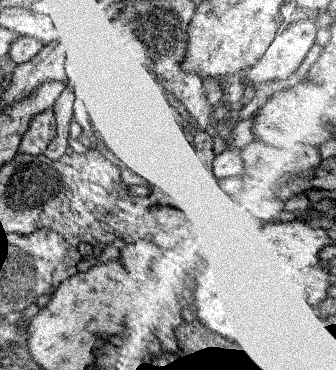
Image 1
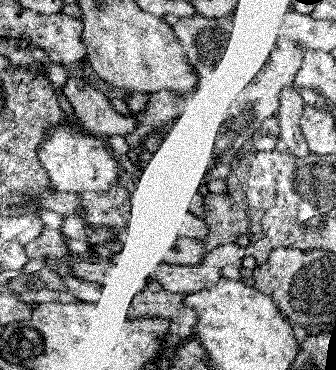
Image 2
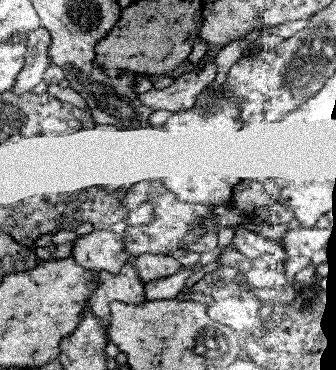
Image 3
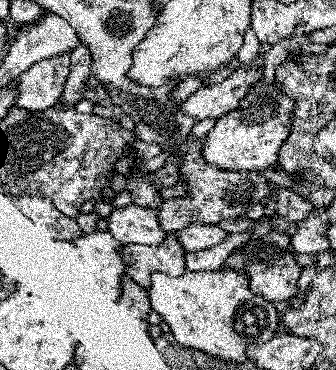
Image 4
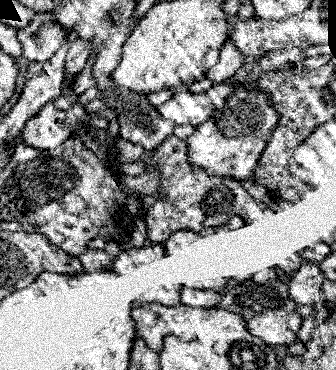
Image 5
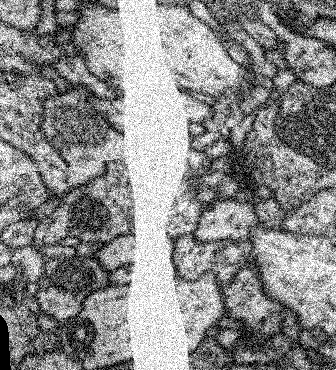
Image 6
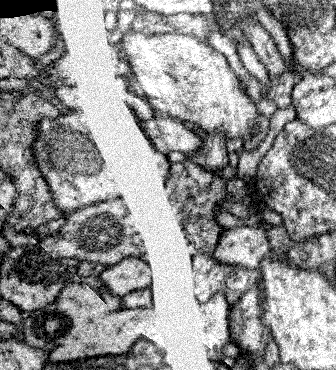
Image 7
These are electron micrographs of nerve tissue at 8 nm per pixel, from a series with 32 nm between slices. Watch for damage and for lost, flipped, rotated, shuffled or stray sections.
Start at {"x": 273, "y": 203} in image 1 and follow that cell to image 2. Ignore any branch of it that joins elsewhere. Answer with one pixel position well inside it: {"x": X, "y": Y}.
{"x": 88, "y": 292}

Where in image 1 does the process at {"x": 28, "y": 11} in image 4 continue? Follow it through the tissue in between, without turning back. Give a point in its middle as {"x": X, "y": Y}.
{"x": 26, "y": 49}

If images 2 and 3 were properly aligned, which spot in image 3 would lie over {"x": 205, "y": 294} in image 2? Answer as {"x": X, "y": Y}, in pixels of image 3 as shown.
{"x": 86, "y": 273}

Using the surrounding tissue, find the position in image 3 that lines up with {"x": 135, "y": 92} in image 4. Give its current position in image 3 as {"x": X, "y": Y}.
{"x": 94, "y": 80}

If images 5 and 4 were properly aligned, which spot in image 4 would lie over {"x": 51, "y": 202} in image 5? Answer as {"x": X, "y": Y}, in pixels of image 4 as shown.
{"x": 47, "y": 163}

